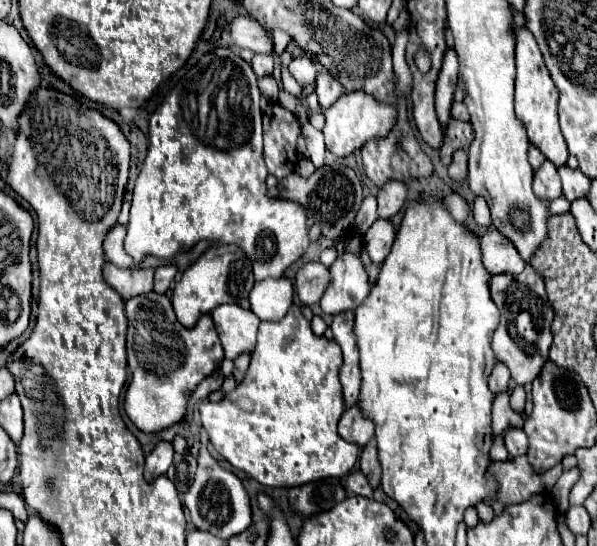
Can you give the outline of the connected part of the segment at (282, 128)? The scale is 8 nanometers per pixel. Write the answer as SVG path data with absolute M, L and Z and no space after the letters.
M271 104L263 116L263 140L265 140L265 162L269 174L283 180L295 170L297 164L297 136L299 122L293 112Z

